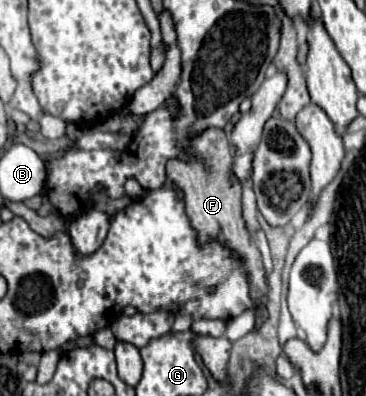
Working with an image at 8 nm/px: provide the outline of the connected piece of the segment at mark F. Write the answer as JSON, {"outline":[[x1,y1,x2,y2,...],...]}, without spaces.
{"outline":[[210,127,202,133,198,133,194,139,190,139,186,147,188,159,170,159,166,169,165,184,169,181,176,183,186,197,186,211,196,227,200,241,208,239,208,235,220,235,228,247,236,247,244,259,248,259,248,267,252,267,252,299,260,299,268,293,268,283,260,259,260,251,256,247,256,241,252,233,246,229,244,217,242,217,242,187,236,175,232,173,232,149,230,139,224,133,224,129]]}

